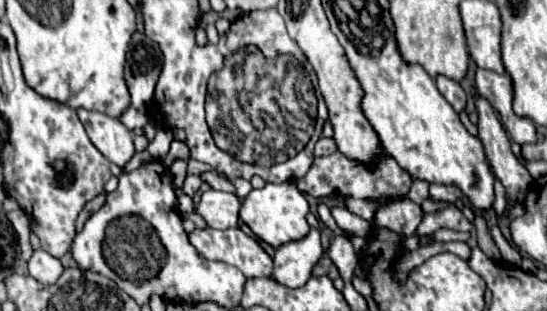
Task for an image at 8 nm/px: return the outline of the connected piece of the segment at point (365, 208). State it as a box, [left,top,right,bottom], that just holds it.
[296,150,412,222]

